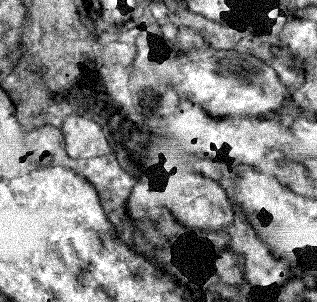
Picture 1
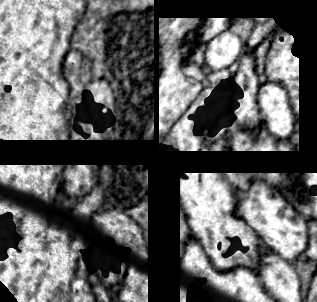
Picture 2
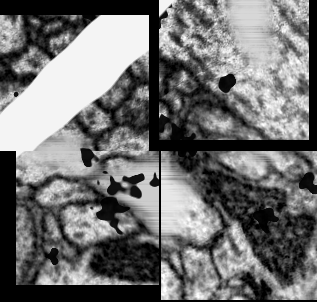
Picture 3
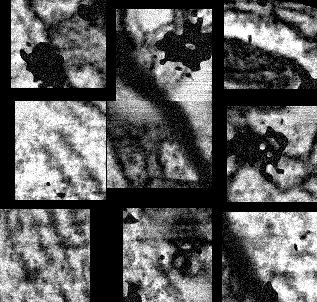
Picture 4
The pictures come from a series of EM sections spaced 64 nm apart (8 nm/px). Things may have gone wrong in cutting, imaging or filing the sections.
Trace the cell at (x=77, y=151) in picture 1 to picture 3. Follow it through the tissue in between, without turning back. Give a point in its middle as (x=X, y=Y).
(x=245, y=162)

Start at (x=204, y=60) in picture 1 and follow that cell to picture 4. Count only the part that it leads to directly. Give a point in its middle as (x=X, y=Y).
(x=294, y=132)

